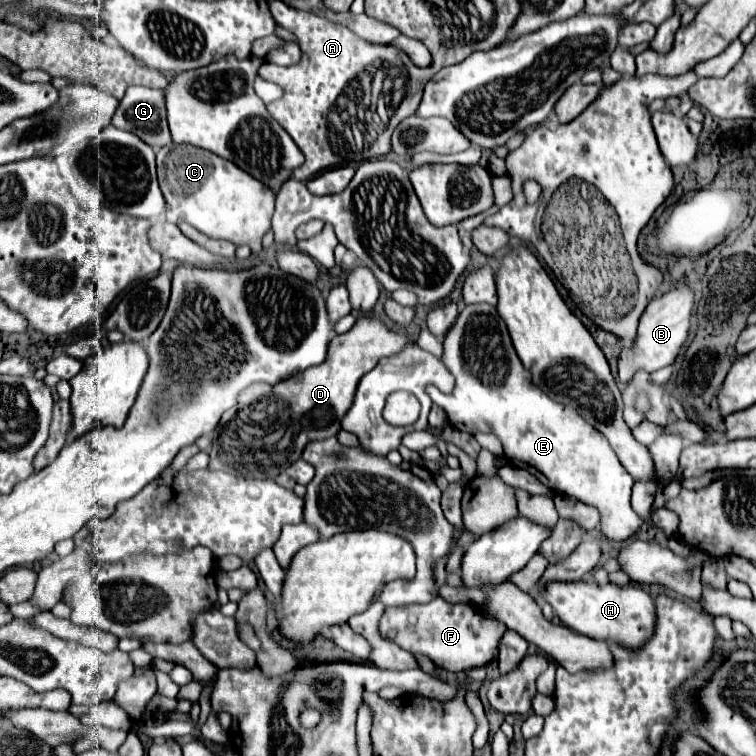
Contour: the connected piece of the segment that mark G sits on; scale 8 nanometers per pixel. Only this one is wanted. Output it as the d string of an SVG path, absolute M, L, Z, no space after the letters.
M129 87L113 117L113 125L135 133L151 147L171 143L165 111L165 91L151 87Z

